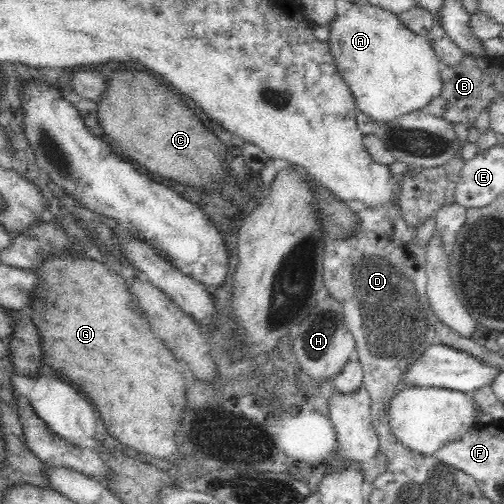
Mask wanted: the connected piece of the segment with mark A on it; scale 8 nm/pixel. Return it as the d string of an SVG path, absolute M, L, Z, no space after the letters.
M352 3L348 11L330 24L327 43L335 58L338 73L350 87L358 111L369 116L375 124L390 123L401 116L425 110L426 106L441 95L441 60L436 56L429 39L414 34L402 25L398 15L369 3Z

